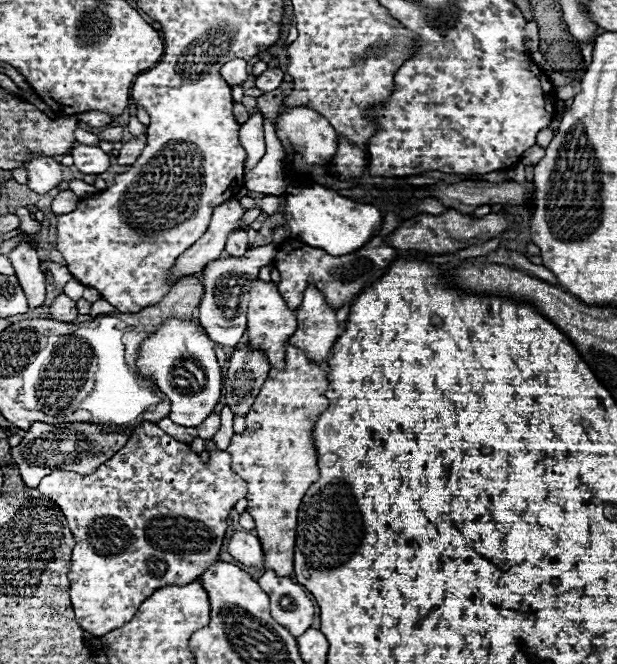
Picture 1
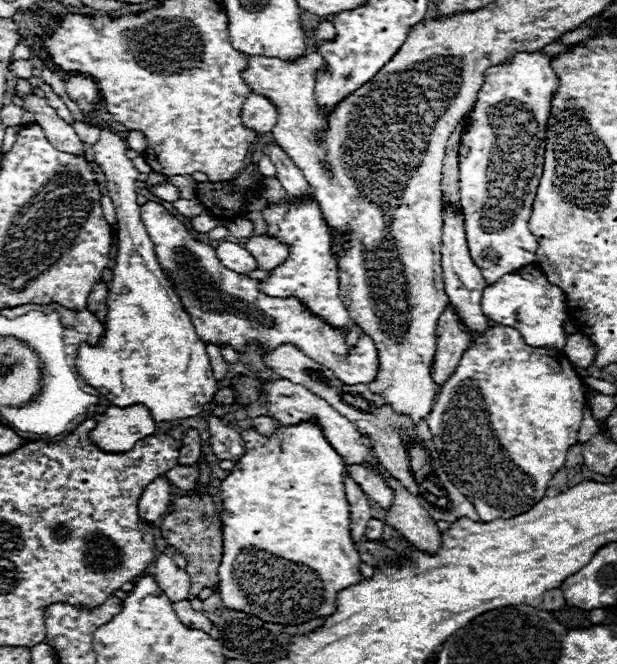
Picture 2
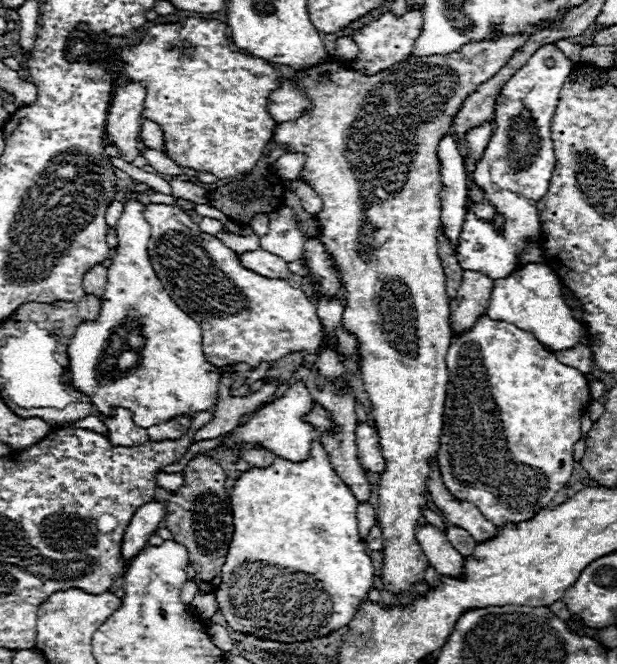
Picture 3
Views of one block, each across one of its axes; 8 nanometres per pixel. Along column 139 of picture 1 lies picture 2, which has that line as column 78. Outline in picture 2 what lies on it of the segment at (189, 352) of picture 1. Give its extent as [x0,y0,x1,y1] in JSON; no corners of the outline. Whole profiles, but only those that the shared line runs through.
[76,128,216,422]

